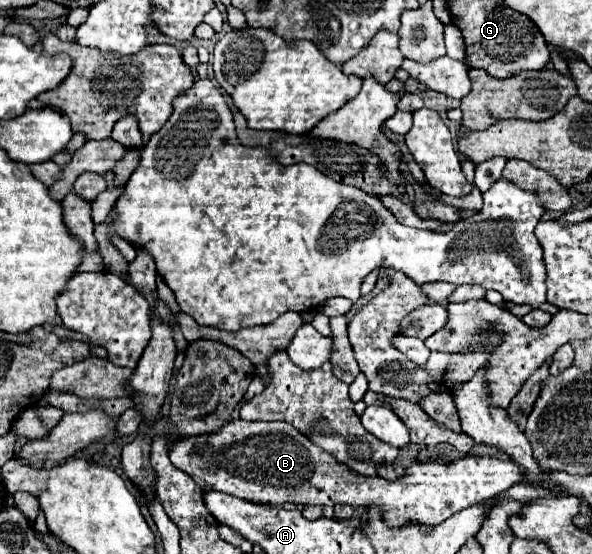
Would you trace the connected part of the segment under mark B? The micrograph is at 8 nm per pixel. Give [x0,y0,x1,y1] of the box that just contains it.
[168,418,526,526]

